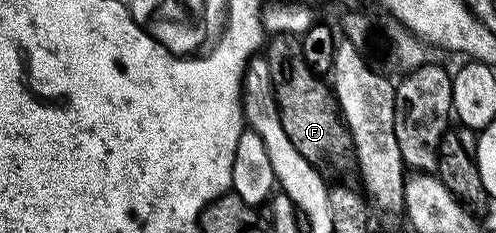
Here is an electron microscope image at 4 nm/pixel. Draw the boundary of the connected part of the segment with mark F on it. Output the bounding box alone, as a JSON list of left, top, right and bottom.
[264,34,348,168]

